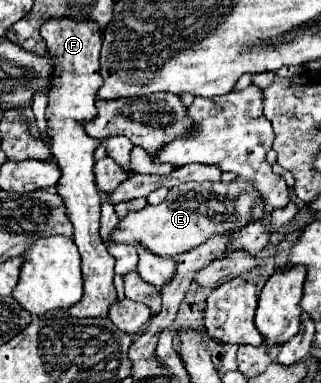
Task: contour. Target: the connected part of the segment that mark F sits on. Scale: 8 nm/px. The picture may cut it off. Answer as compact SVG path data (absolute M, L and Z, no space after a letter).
M50 19L42 25L40 29L42 39L46 41L48 53L56 59L54 63L54 73L52 73L52 81L50 81L50 89L48 89L48 107L46 107L46 137L52 139L52 155L54 161L60 167L62 177L58 179L58 195L62 197L64 205L66 205L66 215L74 225L74 243L82 255L82 275L84 275L84 295L82 299L70 307L70 315L72 317L106 317L108 315L108 307L116 301L116 289L112 285L112 277L114 277L114 257L108 253L106 245L100 239L100 205L102 205L102 197L94 185L94 151L100 145L98 139L92 139L86 135L84 125L88 121L92 121L98 115L96 109L96 93L102 85L102 75L98 71L100 63L100 47L102 47L102 35L98 33L98 25L94 25L92 21L70 21L70 19Z

